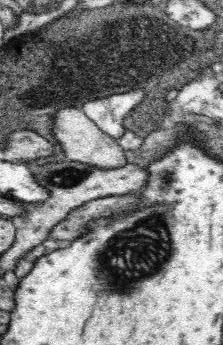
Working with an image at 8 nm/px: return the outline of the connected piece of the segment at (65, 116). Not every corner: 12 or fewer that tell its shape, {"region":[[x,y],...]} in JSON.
{"region":[[83,109],[54,116],[54,138],[68,161],[100,169],[128,163],[117,140]]}

